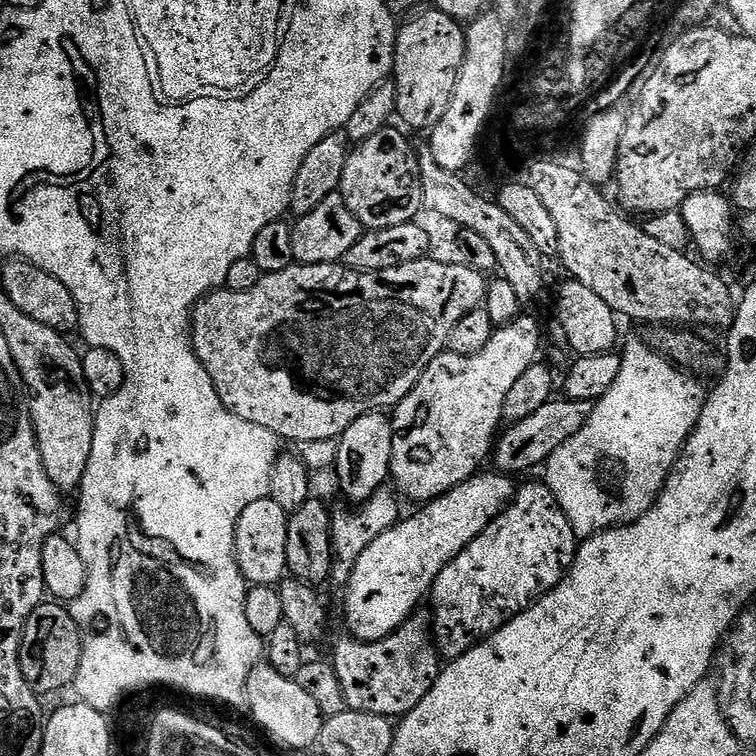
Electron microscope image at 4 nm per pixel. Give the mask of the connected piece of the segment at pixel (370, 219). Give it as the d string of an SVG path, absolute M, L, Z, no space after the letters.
M387 126L351 149L339 191L361 225L372 230L406 224L417 219L424 204L420 168L414 145L393 126Z

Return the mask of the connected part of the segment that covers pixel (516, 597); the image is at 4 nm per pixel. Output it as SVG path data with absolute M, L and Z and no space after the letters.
M547 483L528 484L513 495L509 505L496 519L491 520L436 576L432 585L430 601L434 613L434 636L438 648L445 657L455 658L480 643L486 636L497 632L508 620L524 612L542 596L547 596L558 587L568 574L572 561L576 559L578 537L572 528L568 515L560 509L556 496Z

